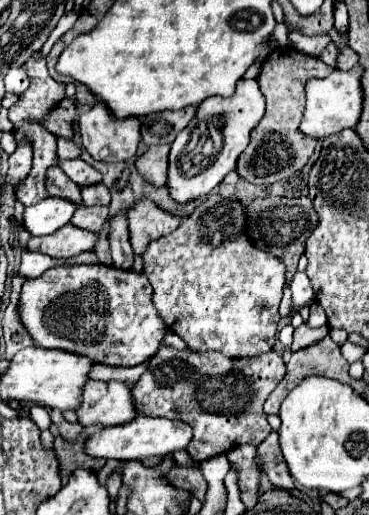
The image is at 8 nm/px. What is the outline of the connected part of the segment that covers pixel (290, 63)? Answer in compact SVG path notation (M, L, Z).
M278 47L262 63L258 85L266 97L266 115L260 121L260 125L252 131L252 141L238 159L238 173L242 179L254 185L272 185L272 181L296 173L308 163L318 139L304 137L298 131L306 103L304 87L308 79L328 77L332 71L334 71L332 67L328 67L324 61L316 57L304 55L296 49L282 49L282 47Z

